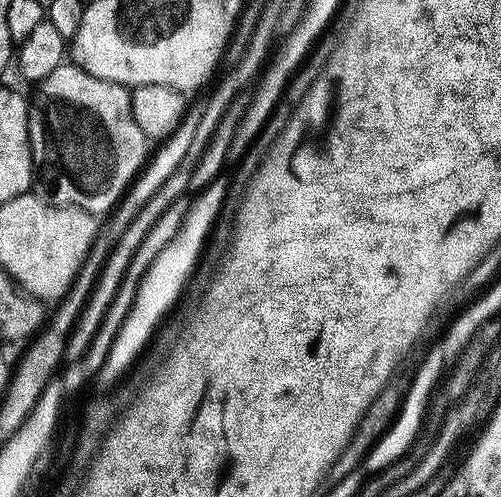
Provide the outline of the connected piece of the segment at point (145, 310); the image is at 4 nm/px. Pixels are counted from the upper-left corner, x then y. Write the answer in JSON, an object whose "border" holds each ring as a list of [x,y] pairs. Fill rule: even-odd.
{"border":[[[209,190],[202,191],[197,195],[199,197],[195,196],[190,201],[190,206],[174,238],[161,249],[144,273],[132,306],[122,322],[112,346],[110,346],[104,364],[96,374],[96,381],[101,387],[107,388],[115,385],[129,366],[138,361],[138,358],[152,341],[151,336],[159,320],[174,304],[183,284],[183,280],[179,276],[185,273],[198,258],[203,242],[217,218],[221,206],[220,198],[212,196],[210,192]]]}

